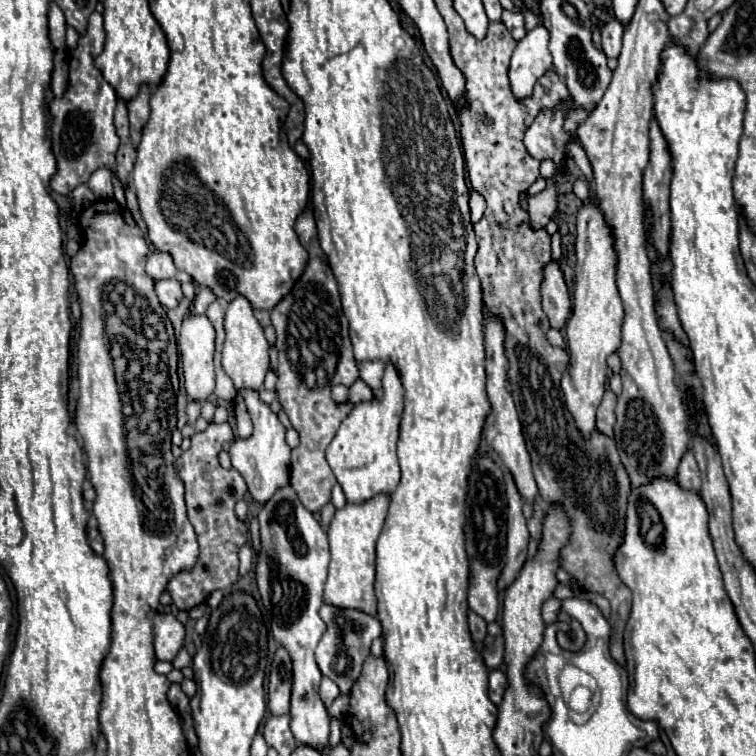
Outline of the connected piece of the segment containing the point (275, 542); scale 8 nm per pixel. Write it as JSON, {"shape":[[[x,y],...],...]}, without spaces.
{"shape":[[[287,484],[269,498],[259,510],[261,550],[255,564],[257,586],[263,608],[271,618],[271,632],[275,640],[287,648],[293,660],[293,694],[291,694],[291,732],[293,736],[313,748],[329,752],[329,716],[319,698],[321,670],[315,662],[315,648],[325,632],[325,622],[319,618],[323,604],[323,584],[329,566],[329,542],[313,512],[305,510],[297,492]]]}

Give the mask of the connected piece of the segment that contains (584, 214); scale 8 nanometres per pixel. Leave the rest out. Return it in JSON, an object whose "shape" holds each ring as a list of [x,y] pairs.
{"shape":[[[587,200],[577,212],[577,268],[575,268],[575,300],[573,314],[567,322],[565,336],[569,344],[571,362],[561,380],[565,392],[565,404],[575,418],[583,436],[589,436],[595,428],[595,412],[605,392],[607,382],[607,358],[617,352],[621,344],[623,304],[615,284],[617,252],[611,226],[605,222],[605,214],[599,208],[599,200]]]}

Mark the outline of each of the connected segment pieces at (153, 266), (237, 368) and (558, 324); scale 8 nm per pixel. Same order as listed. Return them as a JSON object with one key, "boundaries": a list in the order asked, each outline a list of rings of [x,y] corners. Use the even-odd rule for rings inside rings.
{"boundaries":[[[[153,250],[151,256],[147,258],[147,274],[159,282],[161,278],[175,278],[177,276],[177,268],[173,264],[173,258],[165,252],[159,252],[159,250]]],[[[237,296],[229,302],[225,312],[225,344],[223,344],[223,370],[235,382],[235,388],[261,388],[269,370],[269,342],[261,324],[253,316],[251,302],[245,296]]],[[[549,262],[543,270],[543,286],[541,286],[541,294],[543,294],[543,312],[547,314],[551,328],[563,330],[565,322],[569,318],[571,312],[571,300],[567,294],[567,286],[563,280],[563,274],[559,270],[557,262]]]]}

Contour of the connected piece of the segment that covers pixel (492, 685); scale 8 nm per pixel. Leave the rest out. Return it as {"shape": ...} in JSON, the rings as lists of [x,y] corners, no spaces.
{"shape":[[[491,670],[489,672],[489,698],[493,704],[499,704],[503,700],[507,688],[507,674],[501,670]]]}

